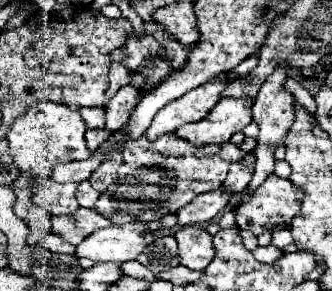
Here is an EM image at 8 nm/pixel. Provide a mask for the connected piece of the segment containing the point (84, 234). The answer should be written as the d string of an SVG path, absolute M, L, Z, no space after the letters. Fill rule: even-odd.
M78 208L74 214L68 216L52 216L52 232L62 236L70 244L80 244L84 238L88 238L92 232L110 226L108 218L102 218L94 210Z

